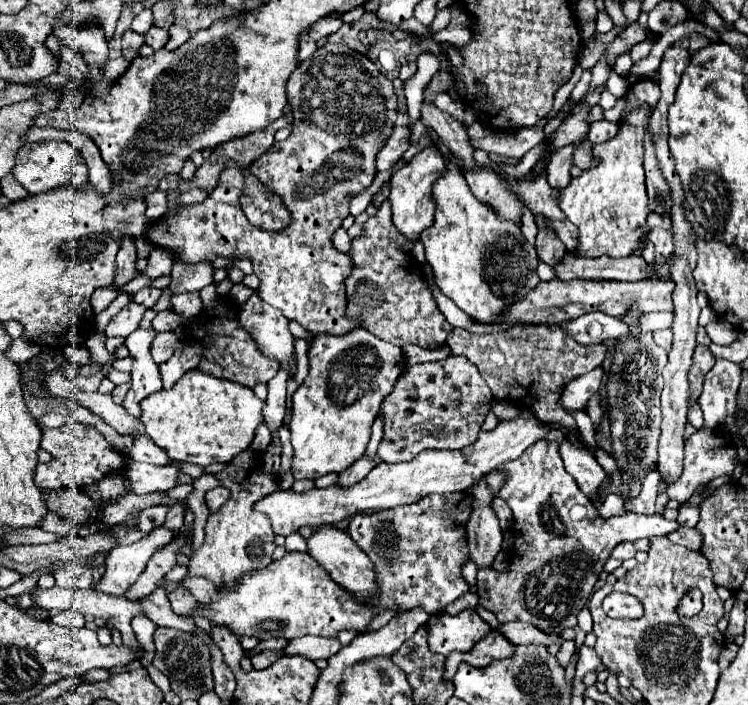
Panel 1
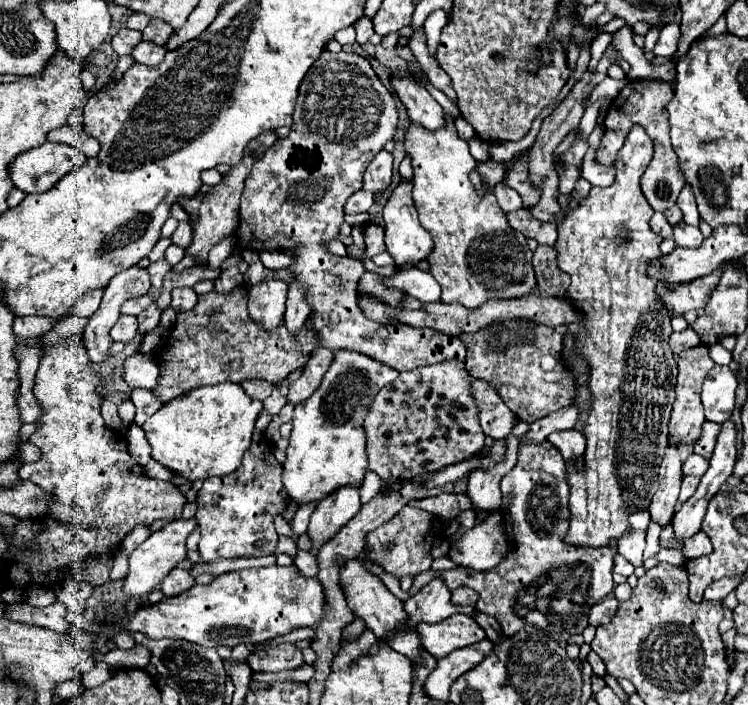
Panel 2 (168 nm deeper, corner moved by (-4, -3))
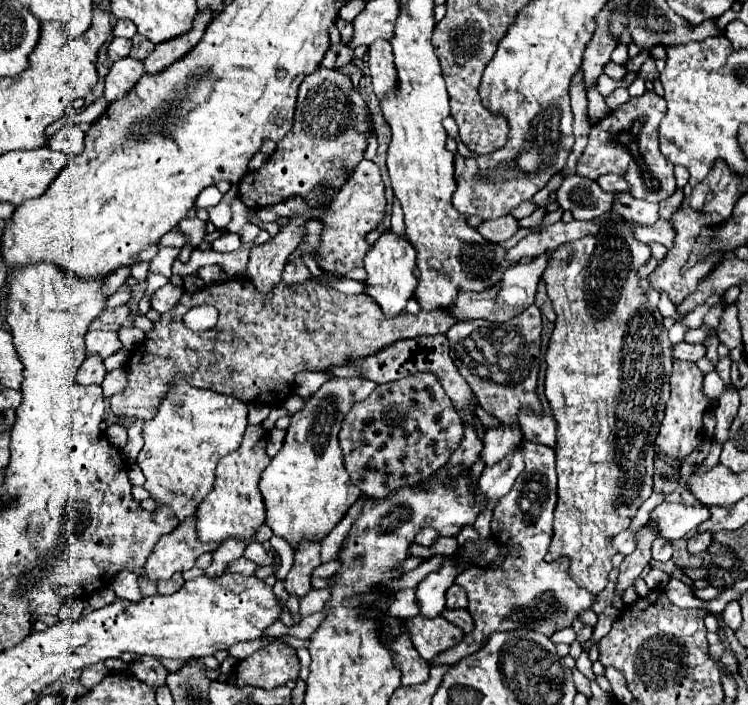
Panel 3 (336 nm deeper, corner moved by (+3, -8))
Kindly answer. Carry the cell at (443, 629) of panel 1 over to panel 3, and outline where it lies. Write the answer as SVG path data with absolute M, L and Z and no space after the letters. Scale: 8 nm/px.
M413 616L405 622L405 626L407 626L407 630L413 638L415 650L427 662L431 662L441 652L445 652L445 650L453 648L455 644L459 644L465 636L463 630L459 630L457 626L453 626L445 618L431 618L429 620L429 618Z

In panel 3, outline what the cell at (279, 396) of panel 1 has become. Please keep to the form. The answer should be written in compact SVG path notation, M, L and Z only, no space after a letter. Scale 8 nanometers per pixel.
M293 258L287 262L287 266L283 270L283 282L285 284L301 284L309 278L311 278L311 272L307 270L307 266L299 258Z

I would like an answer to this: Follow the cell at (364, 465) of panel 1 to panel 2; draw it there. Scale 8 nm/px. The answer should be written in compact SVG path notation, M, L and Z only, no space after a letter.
M356 487L338 489L330 497L318 503L310 515L308 537L312 541L310 553L316 555L324 543L328 543L360 509L360 495Z

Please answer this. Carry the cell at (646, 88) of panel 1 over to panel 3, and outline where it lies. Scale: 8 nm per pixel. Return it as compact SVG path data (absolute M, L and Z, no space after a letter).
M653 90L629 98L617 110L611 110L609 116L591 126L589 144L577 162L577 174L591 180L605 174L617 174L629 182L629 194L633 198L647 202L661 202L669 198L677 190L673 164L669 164L669 160L659 152L657 140L657 128L665 110L665 98L657 96Z

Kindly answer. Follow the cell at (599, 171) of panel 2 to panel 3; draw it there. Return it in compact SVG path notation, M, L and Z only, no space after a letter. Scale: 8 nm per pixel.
M605 174L605 176L597 178L597 184L601 186L603 192L625 192L627 190L625 180L617 178L615 174Z

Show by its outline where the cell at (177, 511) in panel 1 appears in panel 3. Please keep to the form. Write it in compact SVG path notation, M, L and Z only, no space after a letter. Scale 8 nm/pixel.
M187 382L173 384L155 418L143 426L143 448L137 464L147 482L145 488L161 504L169 506L179 520L195 514L199 502L213 490L219 460L241 446L247 428L247 404L215 390L193 388Z

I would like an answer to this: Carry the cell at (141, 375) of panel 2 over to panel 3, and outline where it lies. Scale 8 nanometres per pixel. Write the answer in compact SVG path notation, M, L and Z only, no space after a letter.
M119 368L119 370L113 370L113 372L109 372L109 374L105 376L101 388L103 388L105 398L111 398L113 394L123 392L123 390L127 388L127 384L129 384L129 380L127 380L127 370L125 370L125 368Z

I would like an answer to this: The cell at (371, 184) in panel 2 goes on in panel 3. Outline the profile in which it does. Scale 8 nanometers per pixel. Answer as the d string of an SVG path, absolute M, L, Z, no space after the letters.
M363 160L349 182L335 194L333 202L327 208L327 214L323 218L325 230L321 234L321 248L315 252L317 264L323 270L333 270L335 274L347 274L353 268L363 266L363 258L369 252L369 244L365 242L367 232L371 232L385 214L385 186L379 172L379 166L373 160Z

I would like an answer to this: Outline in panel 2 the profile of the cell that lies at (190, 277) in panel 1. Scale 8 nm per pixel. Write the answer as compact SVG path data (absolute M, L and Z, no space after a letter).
M264 133L262 137L258 137L248 149L246 149L246 155L244 159L230 169L230 173L222 175L222 183L212 187L208 195L202 195L198 193L196 197L192 199L180 199L180 205L190 213L190 225L194 229L194 241L192 245L186 249L186 253L190 255L196 255L200 257L204 263L206 263L206 257L208 257L208 251L218 243L222 241L224 237L232 235L236 225L238 225L238 209L240 209L240 195L242 195L242 189L244 189L244 179L248 177L252 165L254 165L254 155L256 159L262 157L262 153L268 149L268 145L272 145L274 141L274 133Z

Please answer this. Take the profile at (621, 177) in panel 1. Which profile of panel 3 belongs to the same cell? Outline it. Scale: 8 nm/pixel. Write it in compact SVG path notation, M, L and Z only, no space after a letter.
M605 212L595 218L595 222L605 226L605 242L575 240L557 250L549 250L547 268L543 272L547 296L557 312L555 330L545 354L545 396L551 402L559 432L559 500L553 520L553 540L545 560L569 556L569 574L573 572L573 580L593 594L601 592L609 582L607 576L613 570L611 558L617 554L611 546L613 536L631 526L639 506L653 492L655 438L665 416L665 404L671 396L669 376L673 366L673 344L667 338L663 316L653 308L657 304L651 300L651 292L645 292L639 286L639 268L651 258L649 244L639 242L633 226L625 224L623 216L617 212Z

